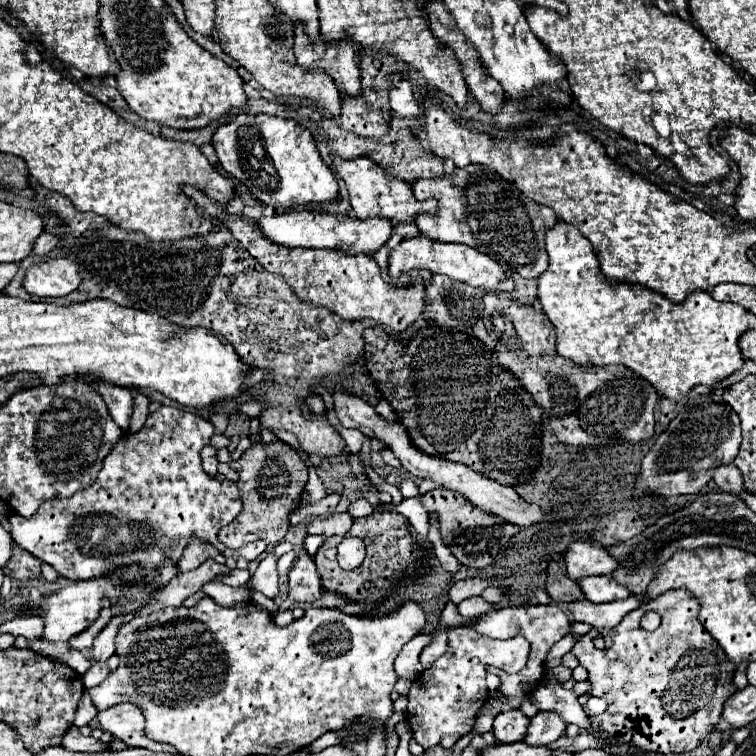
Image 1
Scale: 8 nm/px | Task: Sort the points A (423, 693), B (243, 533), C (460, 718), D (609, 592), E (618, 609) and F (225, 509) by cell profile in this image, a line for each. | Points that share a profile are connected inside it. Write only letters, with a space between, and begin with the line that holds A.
A C
B
D
E
F

